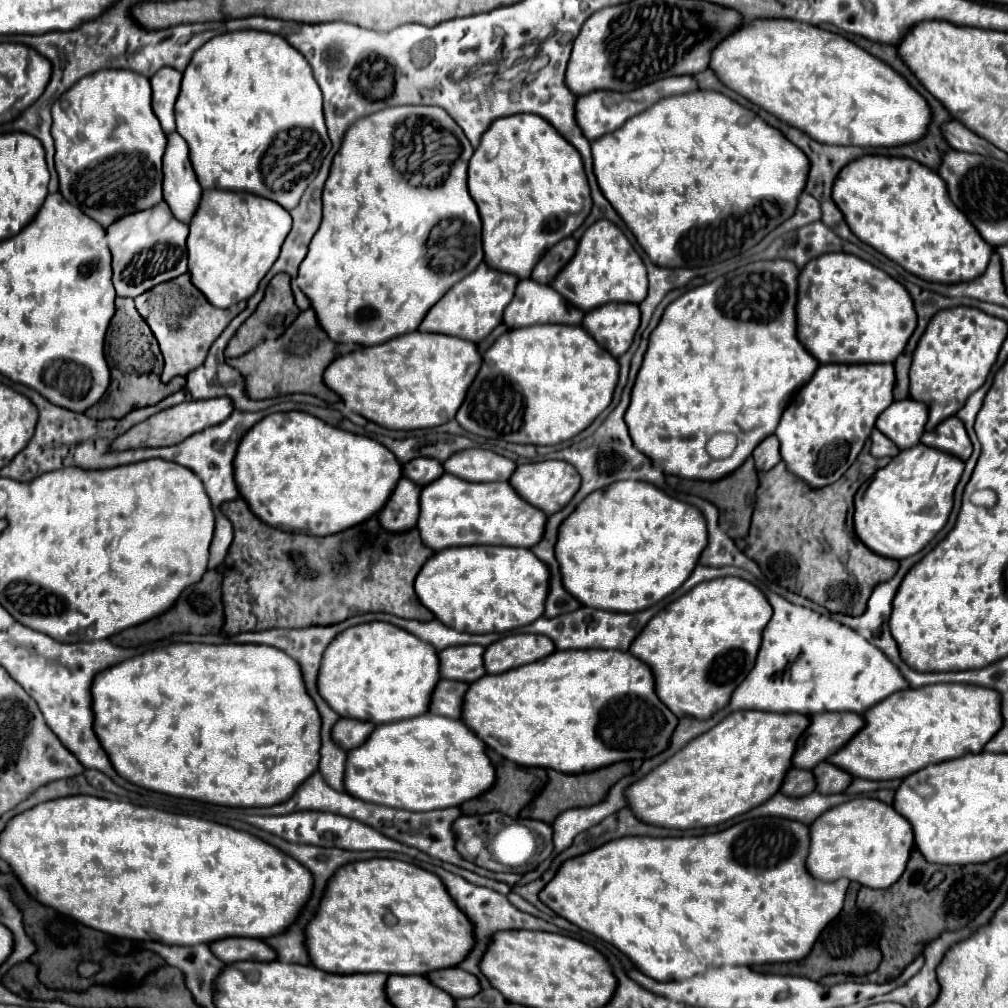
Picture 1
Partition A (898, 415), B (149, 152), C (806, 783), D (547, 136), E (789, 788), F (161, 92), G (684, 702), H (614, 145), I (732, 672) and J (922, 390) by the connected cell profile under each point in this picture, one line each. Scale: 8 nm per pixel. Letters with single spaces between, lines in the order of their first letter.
A
B
C E
D
F
G I
H
J

